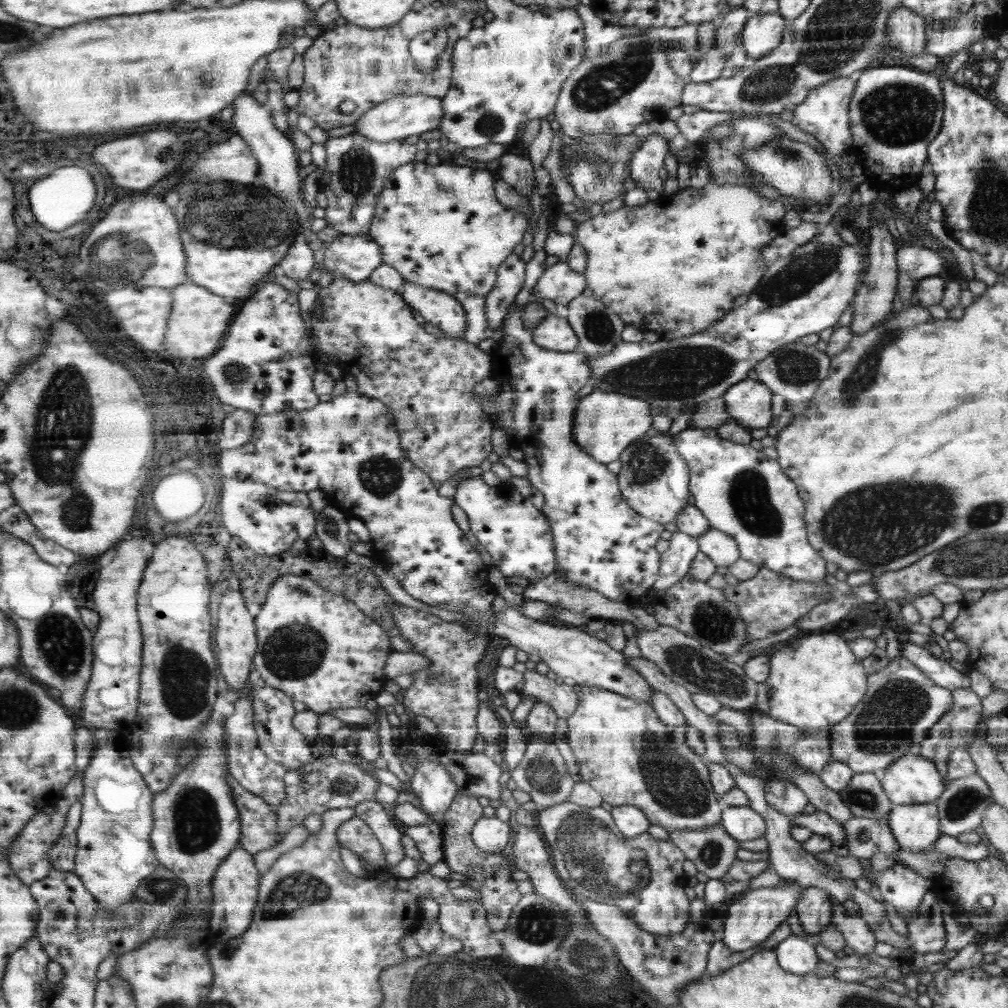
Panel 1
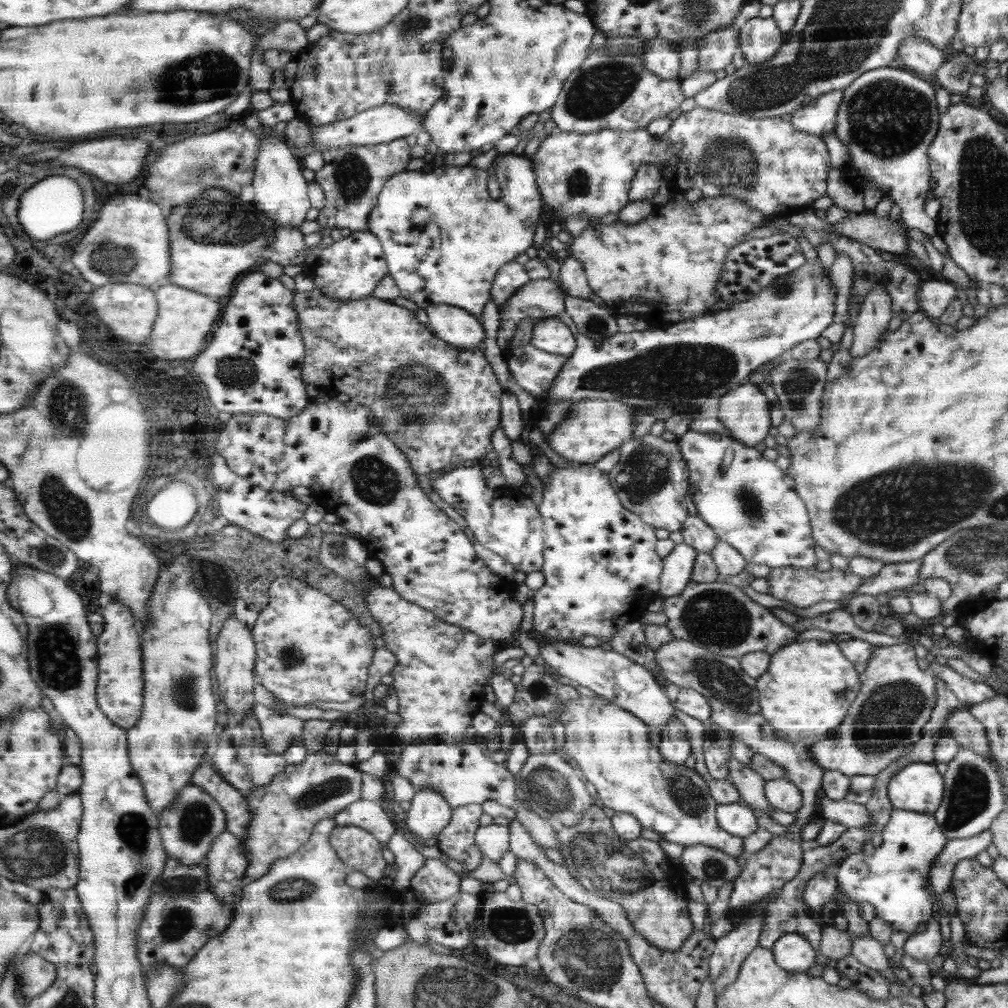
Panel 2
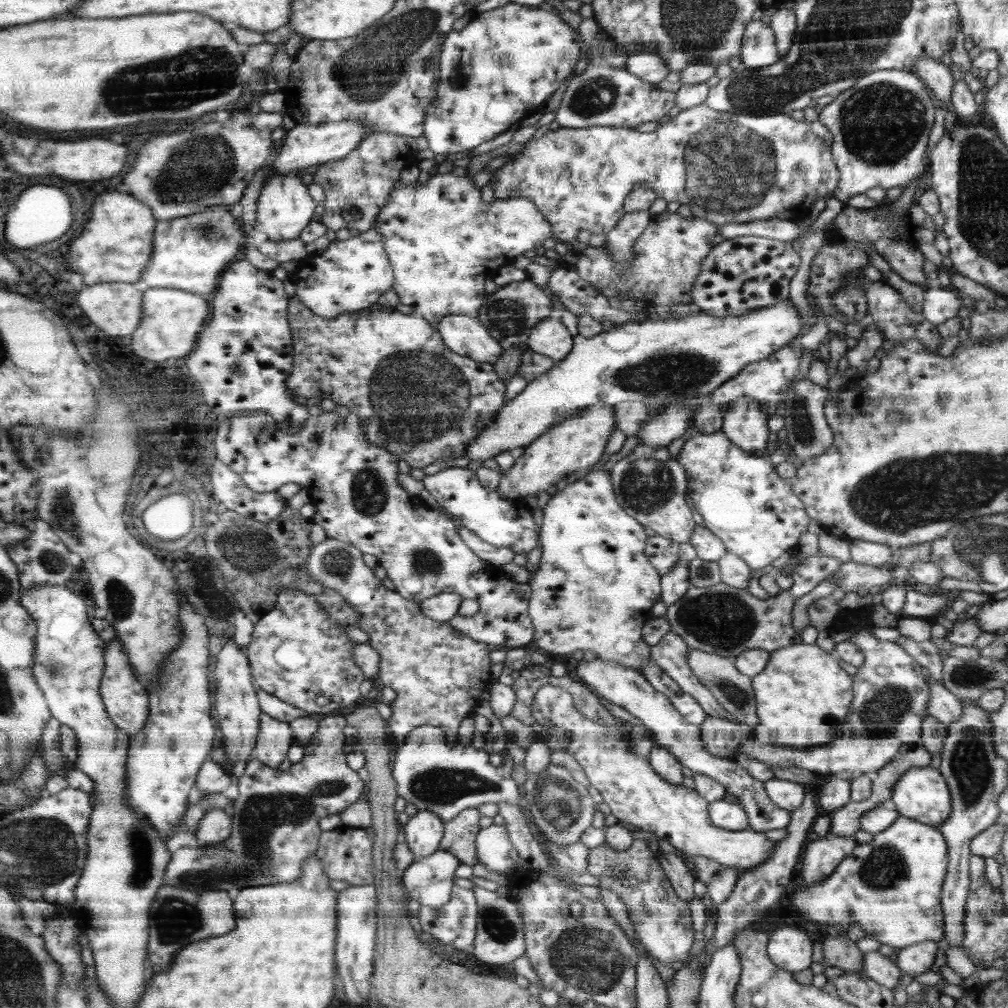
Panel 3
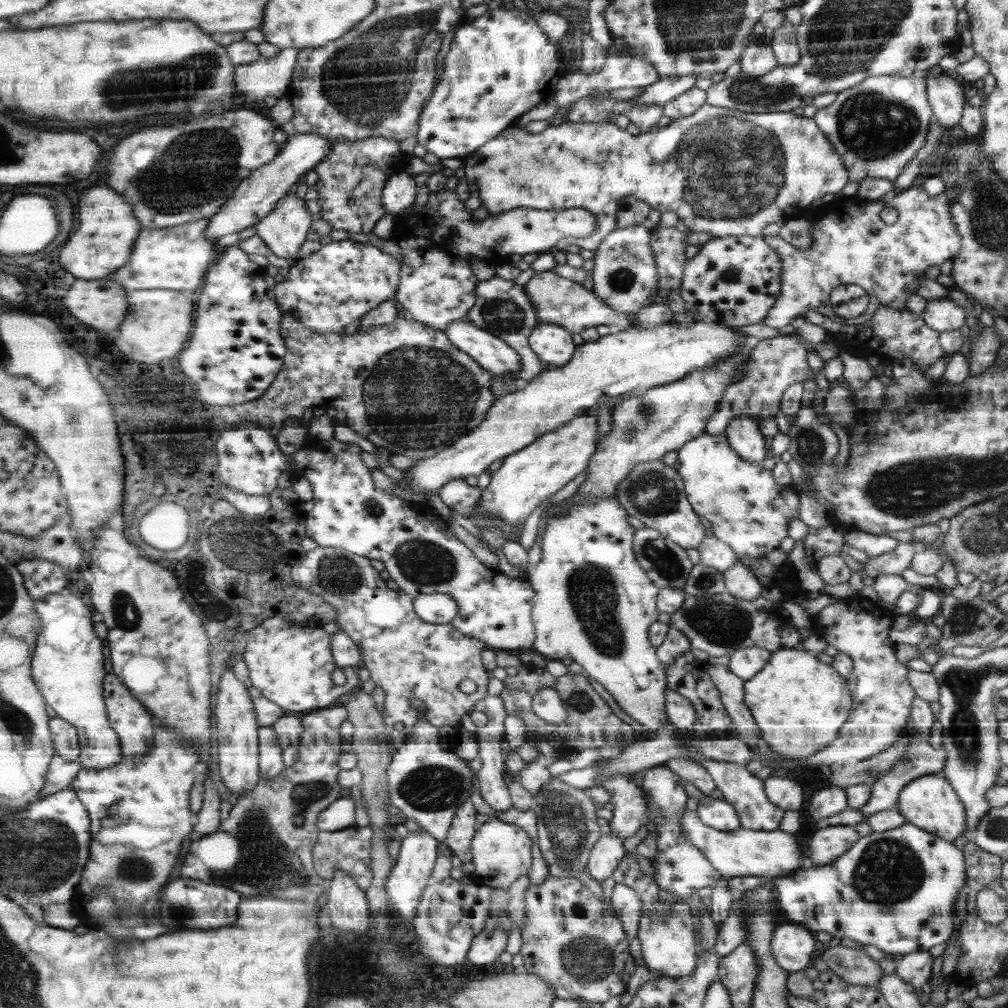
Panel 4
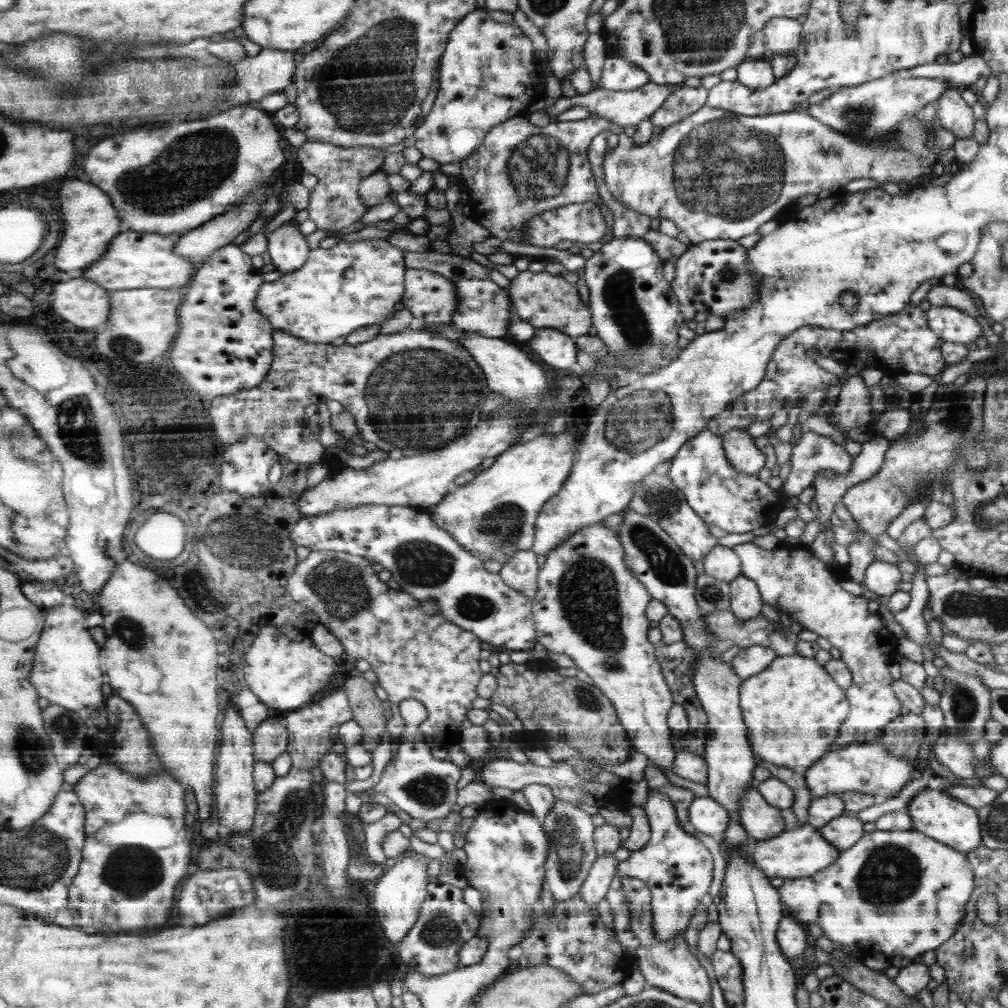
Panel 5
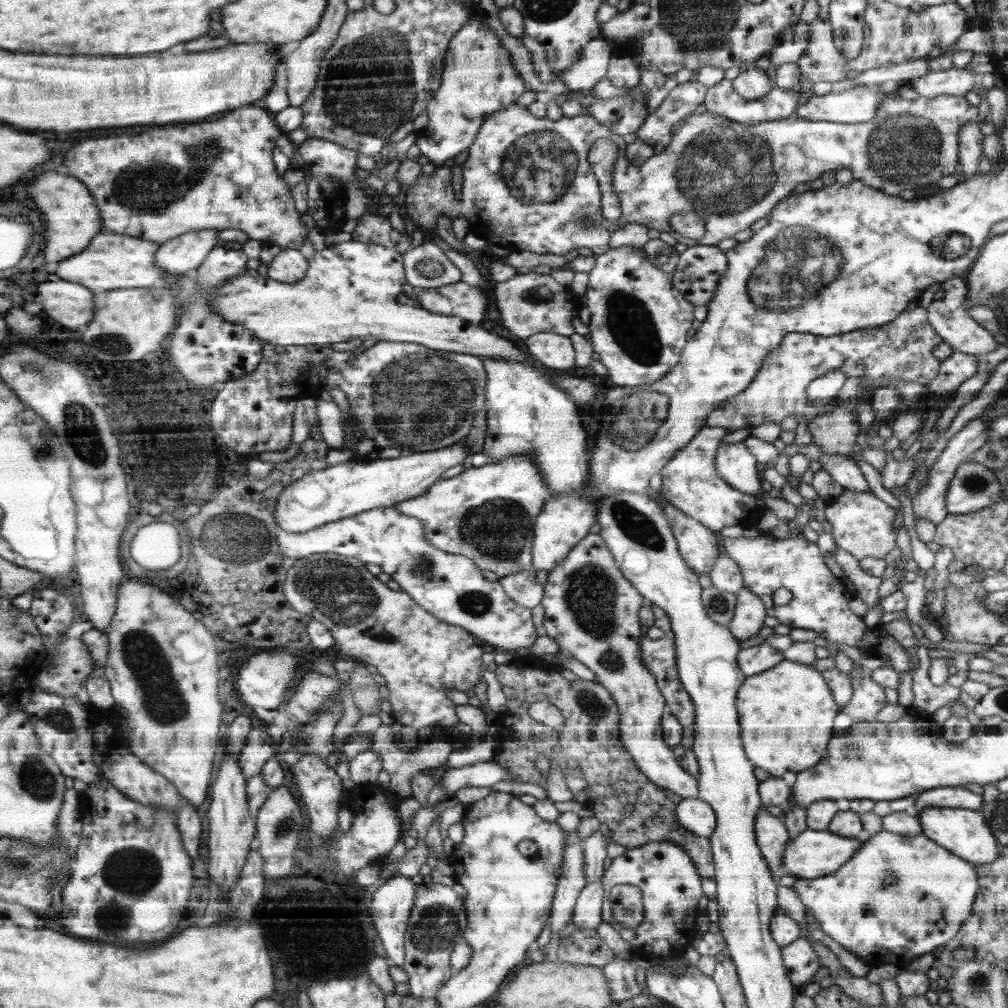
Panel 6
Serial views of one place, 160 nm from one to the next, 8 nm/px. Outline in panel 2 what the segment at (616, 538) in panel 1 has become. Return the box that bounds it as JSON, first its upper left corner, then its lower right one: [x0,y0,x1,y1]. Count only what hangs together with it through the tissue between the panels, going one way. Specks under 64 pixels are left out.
[503,344,663,642]

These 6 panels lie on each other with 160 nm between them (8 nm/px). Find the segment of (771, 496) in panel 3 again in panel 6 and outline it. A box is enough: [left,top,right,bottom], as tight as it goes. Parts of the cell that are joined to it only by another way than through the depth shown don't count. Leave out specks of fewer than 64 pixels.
[659,426,768,531]

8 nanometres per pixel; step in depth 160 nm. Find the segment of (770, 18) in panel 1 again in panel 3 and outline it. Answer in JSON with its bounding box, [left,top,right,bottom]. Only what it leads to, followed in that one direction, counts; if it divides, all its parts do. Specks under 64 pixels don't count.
[741,20,780,69]

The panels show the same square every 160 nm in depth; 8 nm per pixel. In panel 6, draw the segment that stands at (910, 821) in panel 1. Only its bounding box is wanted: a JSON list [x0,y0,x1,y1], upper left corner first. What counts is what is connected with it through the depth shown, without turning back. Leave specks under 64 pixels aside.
[791,829,979,964]

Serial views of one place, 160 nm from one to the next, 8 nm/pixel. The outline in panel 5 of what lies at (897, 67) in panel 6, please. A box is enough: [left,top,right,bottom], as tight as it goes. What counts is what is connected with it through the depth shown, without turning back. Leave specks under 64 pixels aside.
[909,55,992,88]

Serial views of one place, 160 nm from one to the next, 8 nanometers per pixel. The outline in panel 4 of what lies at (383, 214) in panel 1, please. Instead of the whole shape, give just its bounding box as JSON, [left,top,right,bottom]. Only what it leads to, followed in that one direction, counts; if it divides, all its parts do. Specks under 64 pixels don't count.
[392,190,597,331]

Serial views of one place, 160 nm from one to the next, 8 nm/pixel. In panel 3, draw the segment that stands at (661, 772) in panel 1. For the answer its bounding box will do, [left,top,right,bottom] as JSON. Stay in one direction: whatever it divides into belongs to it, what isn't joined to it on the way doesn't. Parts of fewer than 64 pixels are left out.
[531,684,775,873]

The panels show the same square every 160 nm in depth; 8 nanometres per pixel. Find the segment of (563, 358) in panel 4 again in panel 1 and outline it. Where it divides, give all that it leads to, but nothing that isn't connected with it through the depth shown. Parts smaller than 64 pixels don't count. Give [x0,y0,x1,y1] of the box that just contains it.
[534,314,579,352]

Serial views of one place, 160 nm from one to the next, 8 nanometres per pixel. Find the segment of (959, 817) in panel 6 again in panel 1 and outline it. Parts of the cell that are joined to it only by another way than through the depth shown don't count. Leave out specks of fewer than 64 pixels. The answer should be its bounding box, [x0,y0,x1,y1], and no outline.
[881,754,946,806]

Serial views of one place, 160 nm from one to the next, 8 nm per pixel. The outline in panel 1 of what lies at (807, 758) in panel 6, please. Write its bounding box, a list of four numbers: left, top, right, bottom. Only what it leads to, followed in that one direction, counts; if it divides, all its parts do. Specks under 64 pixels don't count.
[756,633,868,728]

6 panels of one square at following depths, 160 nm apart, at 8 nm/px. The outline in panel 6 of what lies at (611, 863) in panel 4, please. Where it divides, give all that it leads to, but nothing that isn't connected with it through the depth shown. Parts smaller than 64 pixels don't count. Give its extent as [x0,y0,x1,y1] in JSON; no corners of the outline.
[571,882,604,929]

